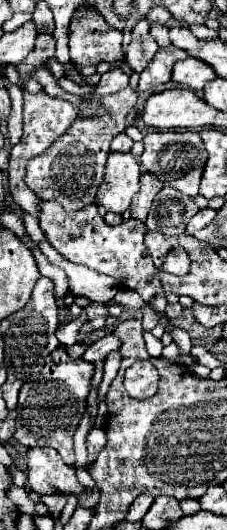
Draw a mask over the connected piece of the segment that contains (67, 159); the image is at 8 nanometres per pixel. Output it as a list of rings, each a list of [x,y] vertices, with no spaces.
[[[126,88],[122,92],[102,98],[98,114],[94,118],[76,118],[72,126],[40,156],[32,158],[26,168],[26,184],[44,202],[56,200],[64,210],[82,210],[94,204],[96,190],[104,180],[104,164],[110,152],[110,142],[114,136],[124,132],[126,116],[136,104],[136,90]]]

